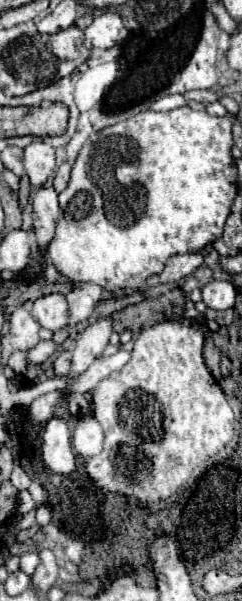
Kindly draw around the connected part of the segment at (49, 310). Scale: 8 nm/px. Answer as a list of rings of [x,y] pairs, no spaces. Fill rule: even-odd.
[[[49,294],[37,298],[33,302],[31,314],[43,328],[51,332],[57,332],[69,324],[69,310],[63,294]]]

